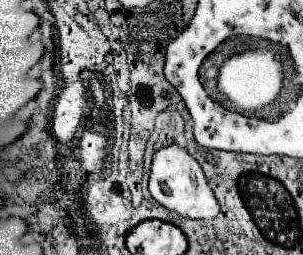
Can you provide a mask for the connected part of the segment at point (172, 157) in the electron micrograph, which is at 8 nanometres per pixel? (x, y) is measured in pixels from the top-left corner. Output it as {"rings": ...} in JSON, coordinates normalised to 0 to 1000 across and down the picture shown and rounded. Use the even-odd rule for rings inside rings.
{"rings":[[[558,569],[505,608],[492,749],[512,788],[525,788],[558,827],[578,827],[624,859],[710,859],[723,843],[723,796],[683,718],[663,647],[591,569]]]}

